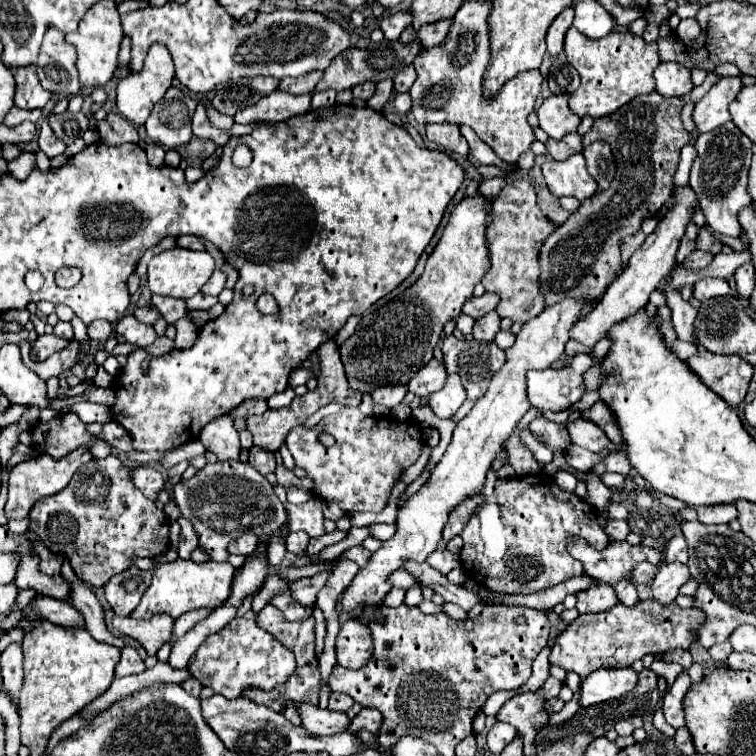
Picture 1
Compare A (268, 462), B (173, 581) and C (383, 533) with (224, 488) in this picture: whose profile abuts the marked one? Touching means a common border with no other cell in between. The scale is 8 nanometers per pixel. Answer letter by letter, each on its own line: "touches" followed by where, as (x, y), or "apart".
A: touches (255, 469)
B: touches (218, 561)
C: apart

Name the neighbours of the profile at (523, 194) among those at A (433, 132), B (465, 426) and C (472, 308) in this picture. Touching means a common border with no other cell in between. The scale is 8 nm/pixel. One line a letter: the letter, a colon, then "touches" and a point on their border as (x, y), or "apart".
A: apart
B: touches (535, 316)
C: touches (496, 295)

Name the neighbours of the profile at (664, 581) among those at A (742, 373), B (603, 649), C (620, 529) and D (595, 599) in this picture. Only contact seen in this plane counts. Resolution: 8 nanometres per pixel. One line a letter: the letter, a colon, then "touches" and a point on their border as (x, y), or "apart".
A: apart
B: touches (661, 603)
C: apart
D: apart

